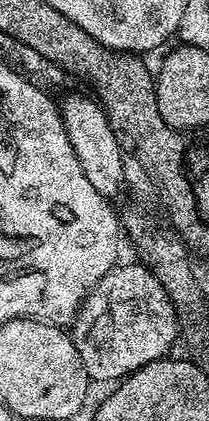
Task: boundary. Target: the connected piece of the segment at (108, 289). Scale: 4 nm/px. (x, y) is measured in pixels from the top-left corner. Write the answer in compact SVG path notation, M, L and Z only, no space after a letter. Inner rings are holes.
M116 263L115 267L105 274L105 278L95 283L96 286L103 288L101 292L103 302L107 300L107 310L105 310L107 314L103 314L103 320L99 322L99 318L95 318L95 314L99 314L101 310L99 304L95 304L95 300L99 300L99 294L94 296L92 292L97 290L91 290L83 300L83 304L87 307L87 324L72 323L69 328L69 330L77 330L79 336L85 336L89 332L95 332L99 324L103 324L103 336L107 336L107 340L78 340L75 344L77 354L81 354L81 362L92 381L118 382L124 376L136 372L141 366L154 360L164 359L170 353L167 351L174 346L175 340L177 344L181 336L179 319L165 286L161 286L161 282L146 263L123 263ZM111 318L113 318L113 328L109 330ZM111 338L113 338L113 346L109 346Z

